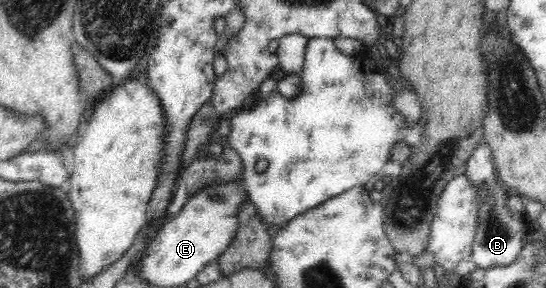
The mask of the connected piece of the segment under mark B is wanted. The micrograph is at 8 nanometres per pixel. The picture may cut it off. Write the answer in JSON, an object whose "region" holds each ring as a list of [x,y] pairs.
{"region":[[[483,141],[468,159],[464,173],[475,188],[478,202],[478,222],[473,240],[471,240],[471,260],[477,269],[509,266],[519,256],[527,235],[525,220],[514,215],[508,208],[507,188],[500,182],[493,163],[489,145]]]}

